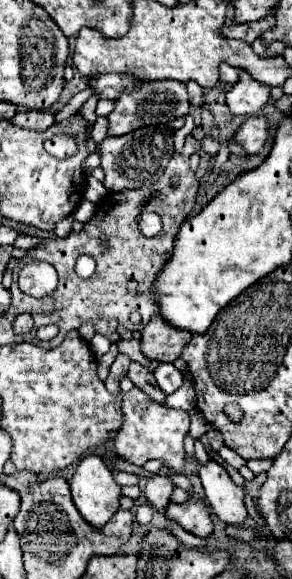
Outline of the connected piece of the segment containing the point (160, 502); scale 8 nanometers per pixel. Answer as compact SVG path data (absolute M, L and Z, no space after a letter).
M154 475L146 481L146 487L144 487L144 495L146 499L150 501L150 507L156 509L156 511L162 511L166 509L168 501L170 501L170 493L174 489L174 483L168 479L168 477L160 477L160 475Z

